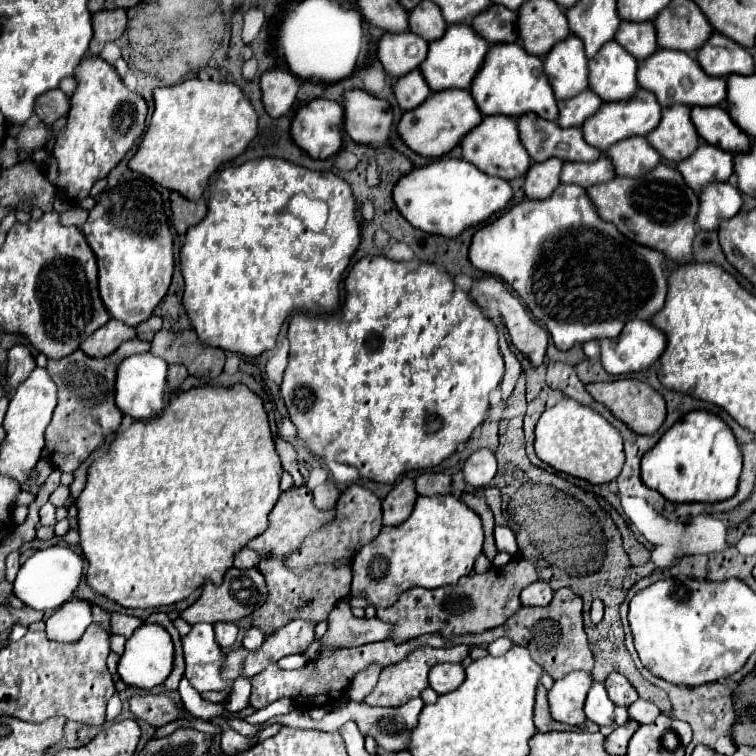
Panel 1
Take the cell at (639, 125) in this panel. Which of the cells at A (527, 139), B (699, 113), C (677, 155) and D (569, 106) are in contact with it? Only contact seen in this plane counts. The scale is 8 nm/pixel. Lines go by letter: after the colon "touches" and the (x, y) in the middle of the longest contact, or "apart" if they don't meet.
A: touches (587, 141)
B: apart
C: touches (659, 124)
D: touches (592, 115)

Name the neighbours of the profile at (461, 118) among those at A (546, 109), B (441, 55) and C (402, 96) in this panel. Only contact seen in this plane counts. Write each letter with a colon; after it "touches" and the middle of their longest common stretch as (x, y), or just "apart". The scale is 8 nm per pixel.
A: touches (475, 103)
B: touches (451, 88)
C: touches (420, 103)

